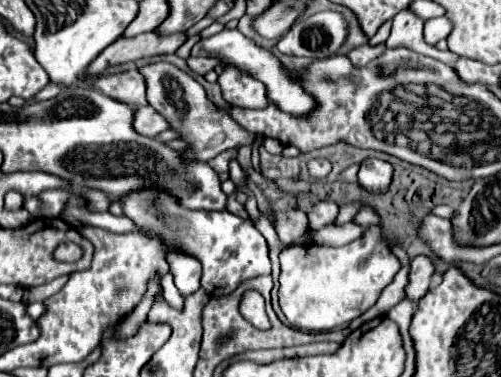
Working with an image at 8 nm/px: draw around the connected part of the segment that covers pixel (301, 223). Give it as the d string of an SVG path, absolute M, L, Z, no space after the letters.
M297 208L287 212L275 212L273 218L275 218L275 230L285 248L295 244L307 230L307 214Z

